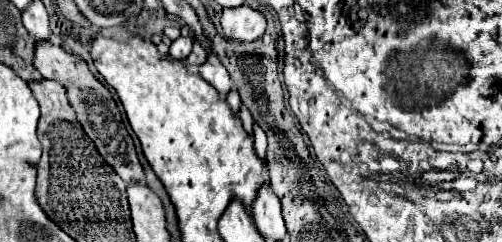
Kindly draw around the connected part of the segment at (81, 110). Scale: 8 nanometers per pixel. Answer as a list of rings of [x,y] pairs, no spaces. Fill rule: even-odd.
[[[47,41],[47,43],[37,45],[33,65],[37,67],[37,71],[45,79],[53,79],[53,81],[59,81],[59,83],[65,85],[69,103],[77,111],[77,117],[79,117],[79,123],[81,123],[83,131],[91,137],[91,141],[95,143],[95,147],[101,153],[101,157],[115,169],[115,173],[127,185],[133,183],[133,181],[141,181],[143,183],[145,181],[145,173],[143,173],[143,165],[141,165],[141,161],[137,157],[135,143],[133,143],[131,135],[125,131],[125,125],[121,121],[121,113],[119,113],[109,89],[95,79],[95,75],[87,67],[87,63],[81,57],[77,57],[77,55],[65,53],[63,47],[57,47],[51,41]]]

